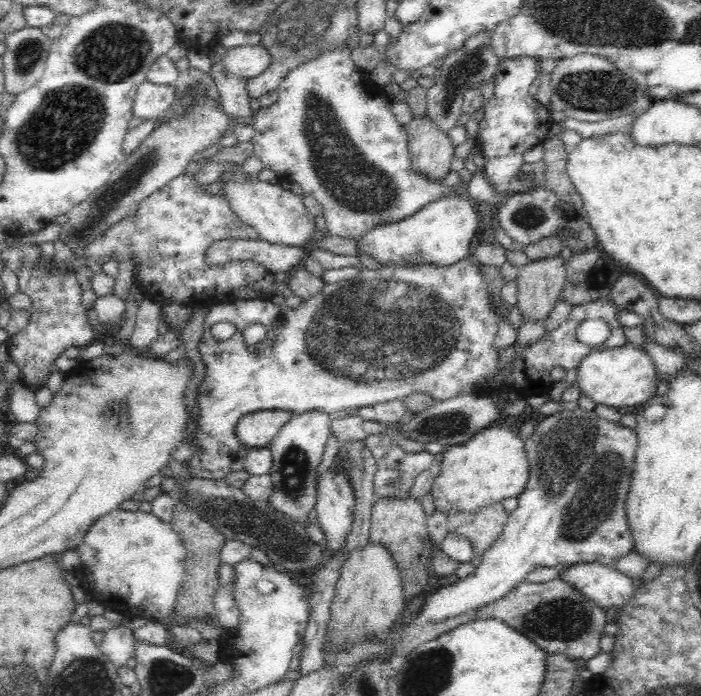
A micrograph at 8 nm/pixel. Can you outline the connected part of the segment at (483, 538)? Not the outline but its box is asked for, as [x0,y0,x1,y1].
[447,502,509,555]

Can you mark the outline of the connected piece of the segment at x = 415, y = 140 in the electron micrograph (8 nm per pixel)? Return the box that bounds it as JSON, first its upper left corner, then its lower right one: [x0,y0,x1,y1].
[406,116,456,180]

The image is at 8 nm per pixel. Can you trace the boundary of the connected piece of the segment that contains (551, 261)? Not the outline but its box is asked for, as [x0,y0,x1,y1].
[516,254,567,322]

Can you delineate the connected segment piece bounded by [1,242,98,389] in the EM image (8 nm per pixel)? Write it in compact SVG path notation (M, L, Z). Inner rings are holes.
M22 243L20 247L5 246L1 253L3 266L10 268L18 280L17 290L31 300L31 314L28 324L14 336L8 338L8 352L11 360L19 365L20 379L35 389L46 380L49 364L62 355L64 348L76 346L85 348L97 337L94 326L88 323L86 309L82 308L82 285L76 277L76 268L69 268L54 256L43 257L40 244Z

